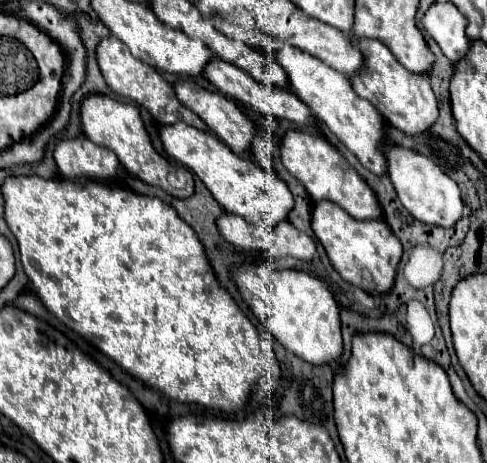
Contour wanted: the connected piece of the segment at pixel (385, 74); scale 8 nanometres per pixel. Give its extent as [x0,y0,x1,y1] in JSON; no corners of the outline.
[351,38,439,134]

